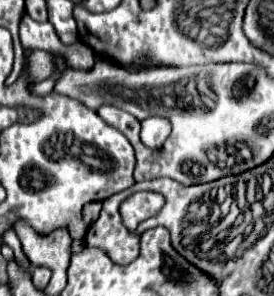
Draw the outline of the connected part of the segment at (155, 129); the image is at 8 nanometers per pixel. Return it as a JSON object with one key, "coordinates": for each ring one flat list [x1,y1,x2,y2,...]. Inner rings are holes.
{"coordinates":[[148,117,142,121,142,133,140,139,146,147,150,149,160,149,160,145,164,145,164,141,170,135,170,121,164,117],[150,143,150,145,148,145],[160,143,160,145,154,145]]}

